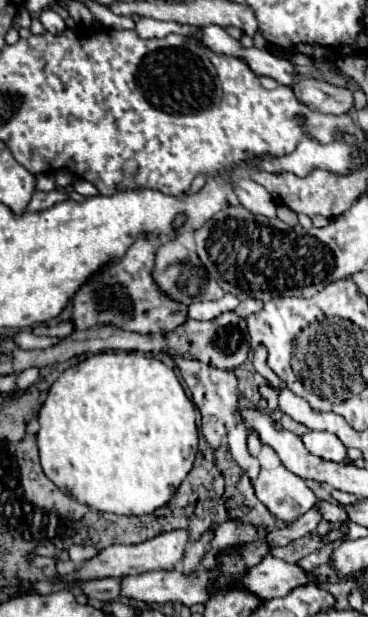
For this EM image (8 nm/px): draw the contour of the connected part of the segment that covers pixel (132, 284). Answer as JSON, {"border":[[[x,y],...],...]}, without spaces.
{"border":[[[141,234],[129,246],[123,258],[111,260],[101,270],[89,276],[89,280],[71,298],[71,322],[75,330],[89,330],[93,326],[111,324],[123,332],[137,334],[171,334],[175,328],[189,320],[187,306],[169,298],[159,290],[155,278],[155,238]]]}

